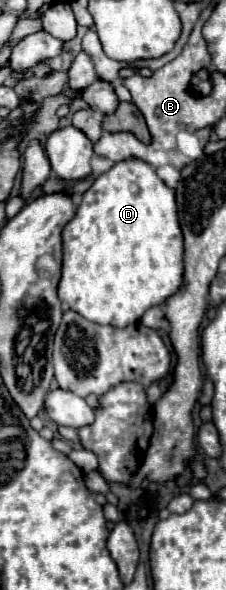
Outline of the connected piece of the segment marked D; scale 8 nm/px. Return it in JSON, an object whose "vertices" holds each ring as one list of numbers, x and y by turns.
{"vertices":[[126,159,98,175,82,195,74,219,62,231,64,265,58,297,82,317,112,327,138,321,146,309,162,305,182,285,182,231,176,213,174,191,142,159]]}

